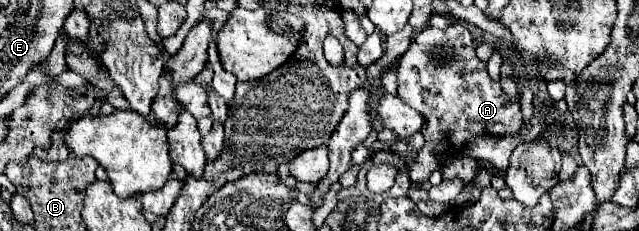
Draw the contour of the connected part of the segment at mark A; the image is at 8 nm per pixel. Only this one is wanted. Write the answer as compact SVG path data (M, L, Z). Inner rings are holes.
M453 22L447 30L431 26L421 30L411 42L411 48L401 56L397 72L397 96L425 118L421 128L425 138L423 148L417 150L413 158L397 152L397 156L407 164L411 182L427 180L431 172L439 170L443 156L461 152L475 136L503 136L505 132L515 132L515 128L523 124L519 98L507 98L501 84L491 80L487 74L487 62L477 58L473 38L459 22Z

